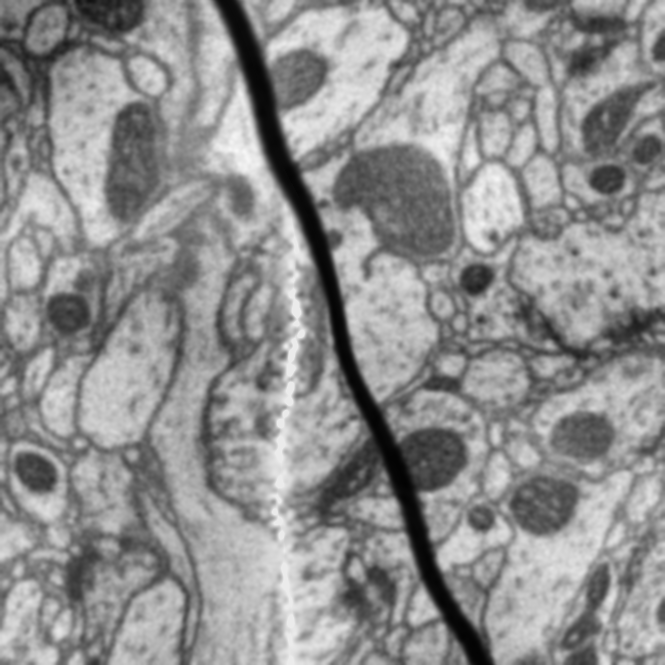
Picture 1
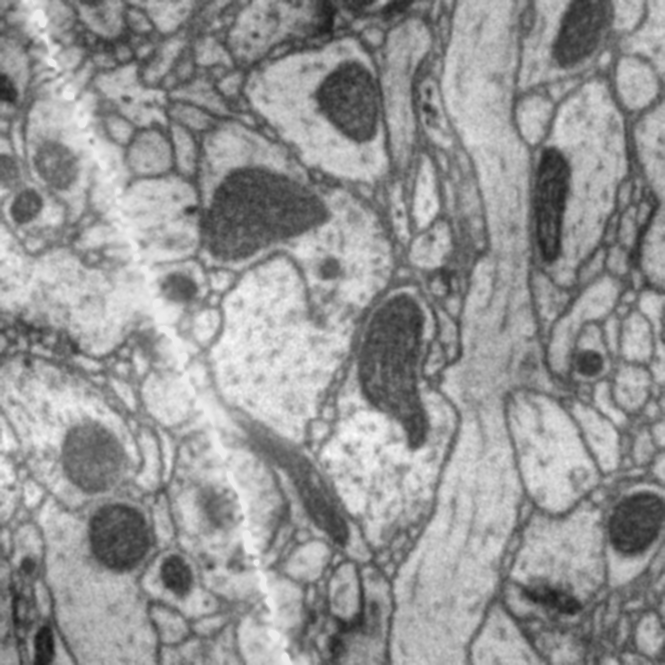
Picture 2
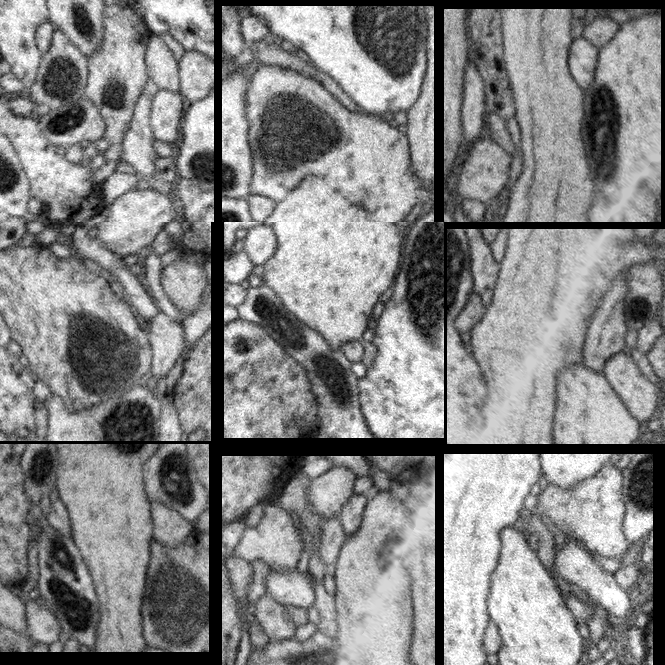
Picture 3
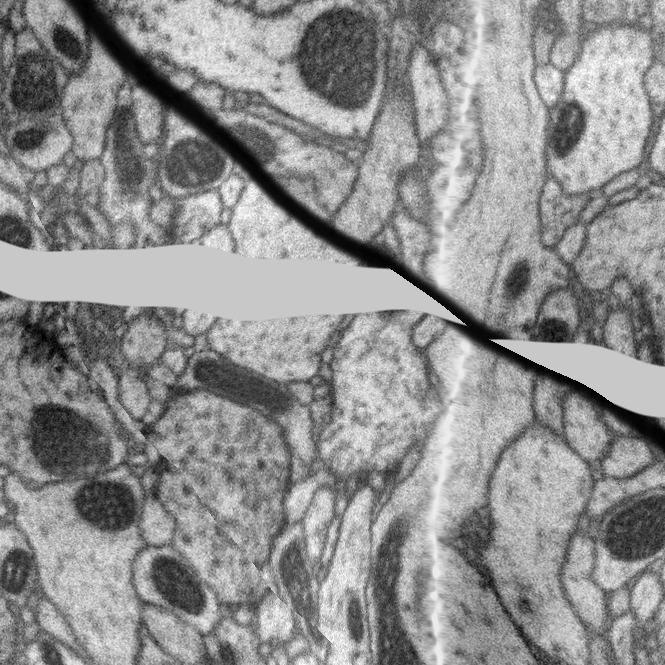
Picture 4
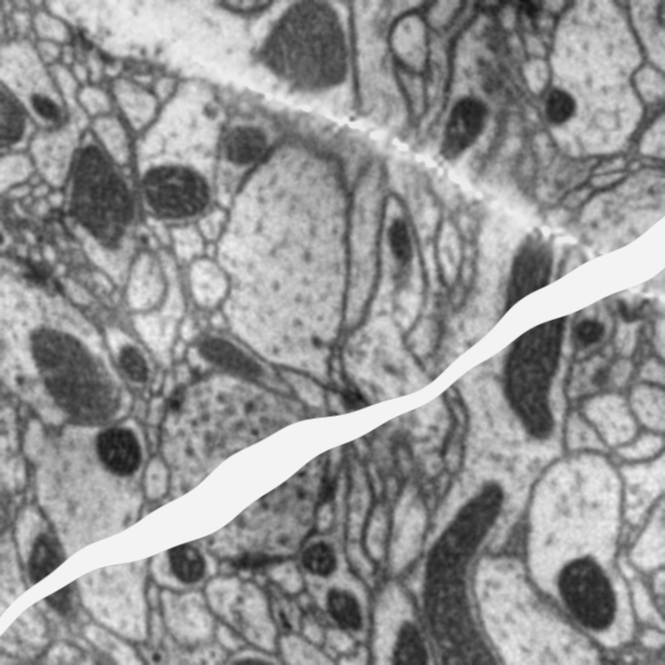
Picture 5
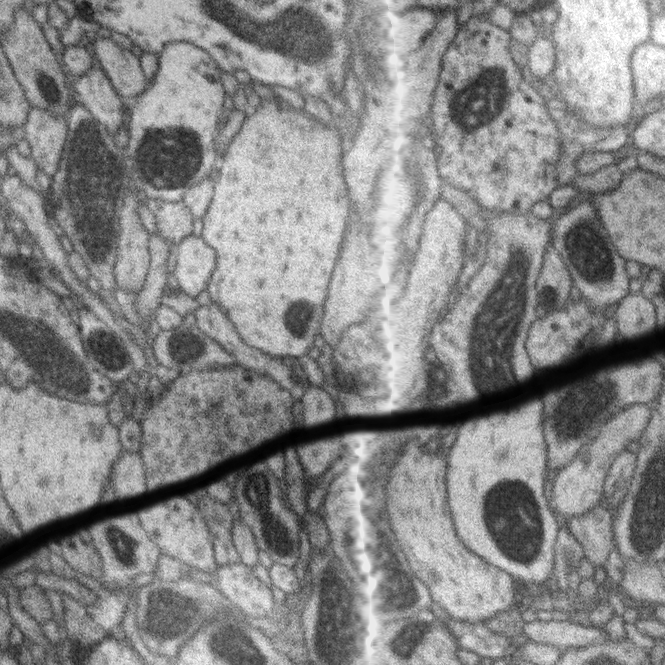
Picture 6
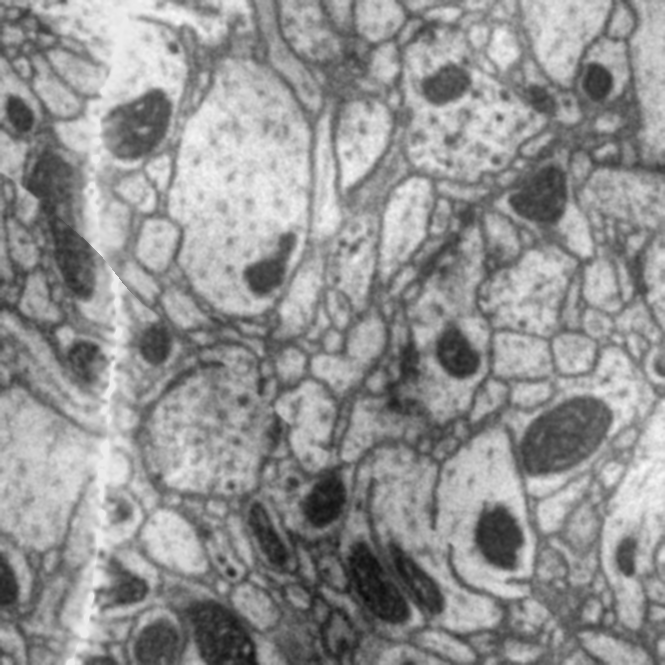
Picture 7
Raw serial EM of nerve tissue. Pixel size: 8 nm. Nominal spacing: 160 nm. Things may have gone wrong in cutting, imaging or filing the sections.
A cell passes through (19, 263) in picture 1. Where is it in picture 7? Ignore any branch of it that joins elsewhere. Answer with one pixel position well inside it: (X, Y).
(600, 288)

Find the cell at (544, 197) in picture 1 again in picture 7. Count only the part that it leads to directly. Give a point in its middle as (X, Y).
(54, 96)

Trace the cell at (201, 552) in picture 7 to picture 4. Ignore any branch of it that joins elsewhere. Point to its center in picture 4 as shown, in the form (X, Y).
(243, 646)

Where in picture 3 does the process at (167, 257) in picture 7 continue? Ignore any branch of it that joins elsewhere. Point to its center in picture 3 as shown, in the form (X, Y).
(261, 244)

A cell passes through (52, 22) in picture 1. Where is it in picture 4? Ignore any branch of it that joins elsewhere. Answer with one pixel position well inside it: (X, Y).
(661, 82)

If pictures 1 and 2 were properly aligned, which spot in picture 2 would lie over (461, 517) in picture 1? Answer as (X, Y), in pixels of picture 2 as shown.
(189, 562)

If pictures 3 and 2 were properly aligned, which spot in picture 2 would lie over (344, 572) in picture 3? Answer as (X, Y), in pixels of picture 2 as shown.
(338, 637)

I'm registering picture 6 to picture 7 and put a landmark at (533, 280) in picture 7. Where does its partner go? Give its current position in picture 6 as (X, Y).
(577, 322)

